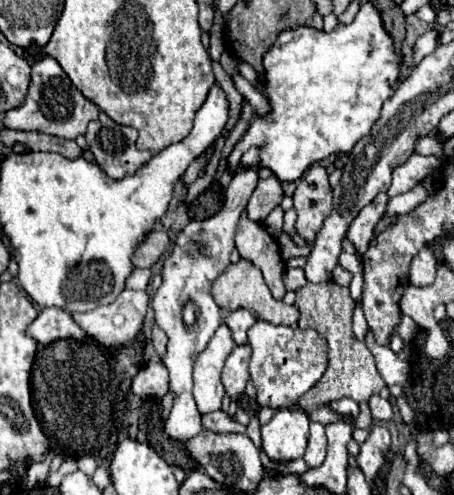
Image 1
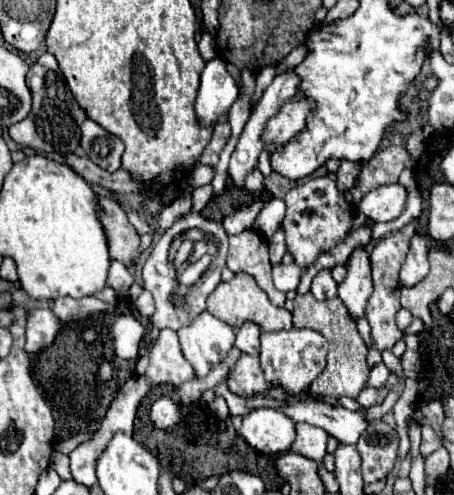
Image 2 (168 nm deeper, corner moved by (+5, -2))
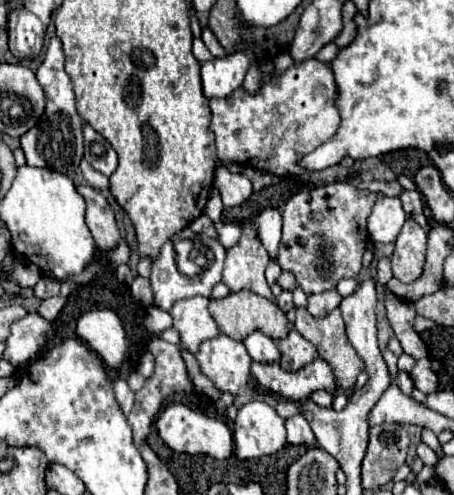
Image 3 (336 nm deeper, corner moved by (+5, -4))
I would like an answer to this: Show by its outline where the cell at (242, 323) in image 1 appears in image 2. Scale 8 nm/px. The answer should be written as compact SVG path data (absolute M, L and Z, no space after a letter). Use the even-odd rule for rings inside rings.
M245 322L237 330L235 346L245 354L259 354L259 336L261 336L261 328L253 322Z

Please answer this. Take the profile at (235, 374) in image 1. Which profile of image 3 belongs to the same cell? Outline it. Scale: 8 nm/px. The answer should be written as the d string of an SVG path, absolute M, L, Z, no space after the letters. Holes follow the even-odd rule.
M321 358L301 368L299 372L287 372L277 362L275 364L253 362L251 378L261 388L267 388L275 394L281 394L285 398L295 398L295 400L305 400L313 390L319 390L319 388L325 388L325 390L337 388L331 366Z

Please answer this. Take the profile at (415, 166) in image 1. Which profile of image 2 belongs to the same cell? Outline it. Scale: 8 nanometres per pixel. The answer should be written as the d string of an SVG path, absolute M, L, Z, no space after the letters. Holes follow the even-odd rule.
M401 184L379 186L361 198L359 210L373 222L391 222L403 212L405 200L407 192Z

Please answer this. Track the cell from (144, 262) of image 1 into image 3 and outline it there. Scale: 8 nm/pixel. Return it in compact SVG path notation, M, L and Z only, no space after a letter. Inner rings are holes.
M77 186L77 190L87 202L85 222L87 222L89 230L91 230L99 250L103 250L103 252L113 250L119 244L119 240L121 240L121 232L119 232L113 208L109 206L107 198L101 196L95 188Z

